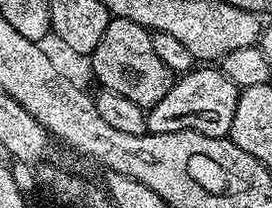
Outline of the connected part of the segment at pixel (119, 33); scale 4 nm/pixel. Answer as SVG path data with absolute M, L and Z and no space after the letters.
M126 18L109 19L102 34L102 42L93 50L90 57L92 72L100 79L101 89L122 94L130 102L147 110L170 90L174 73L167 68L154 52L149 29L138 26Z

